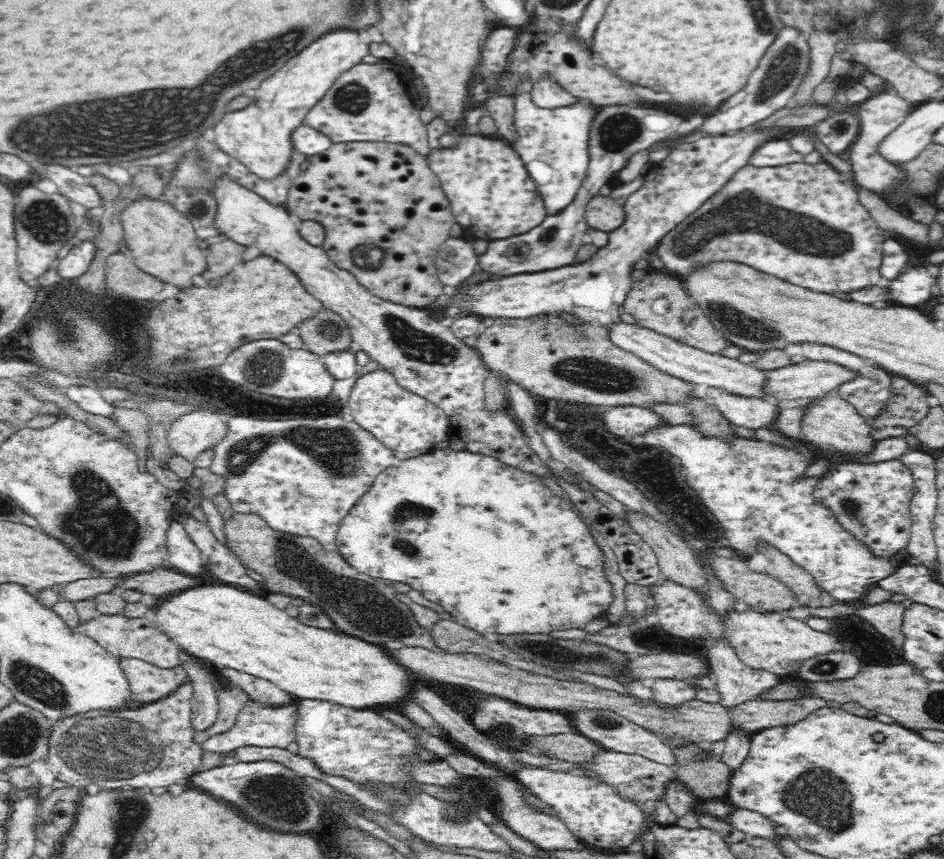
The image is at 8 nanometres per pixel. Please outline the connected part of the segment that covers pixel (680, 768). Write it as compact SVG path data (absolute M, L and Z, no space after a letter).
M694 743L673 751L678 759L675 778L686 783L698 800L715 800L727 794L732 770L721 756L712 754L711 744Z

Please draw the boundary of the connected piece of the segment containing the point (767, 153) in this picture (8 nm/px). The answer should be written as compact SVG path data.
M788 137L775 139L762 144L755 154L751 156L750 165L760 167L776 167L786 164L802 164L805 156L796 152Z

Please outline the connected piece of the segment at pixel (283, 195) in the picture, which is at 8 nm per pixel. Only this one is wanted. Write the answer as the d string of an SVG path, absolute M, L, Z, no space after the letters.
M204 139L198 140L197 147L186 154L174 169L174 179L164 193L164 202L174 208L174 211L180 212L181 216L190 220L190 225L196 233L196 240L200 240L200 248L208 248L208 244L216 244L220 233L213 228L213 210L216 204L212 202L208 195L209 182L214 180L218 175L230 175L232 179L251 192L259 194L272 205L286 205L288 190L292 186L292 180L286 171L276 177L274 180L258 179L248 169L238 162L238 159L228 156L222 152L214 141L210 142Z

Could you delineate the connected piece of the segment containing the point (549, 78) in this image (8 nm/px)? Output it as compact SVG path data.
M552 73L540 75L533 83L531 97L533 104L540 108L556 108L572 104L578 99L572 96L556 79Z

